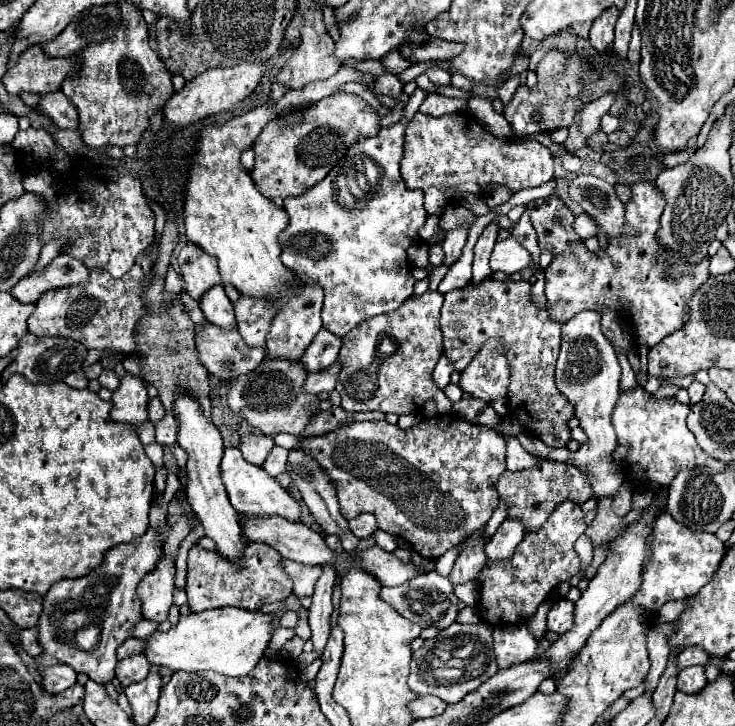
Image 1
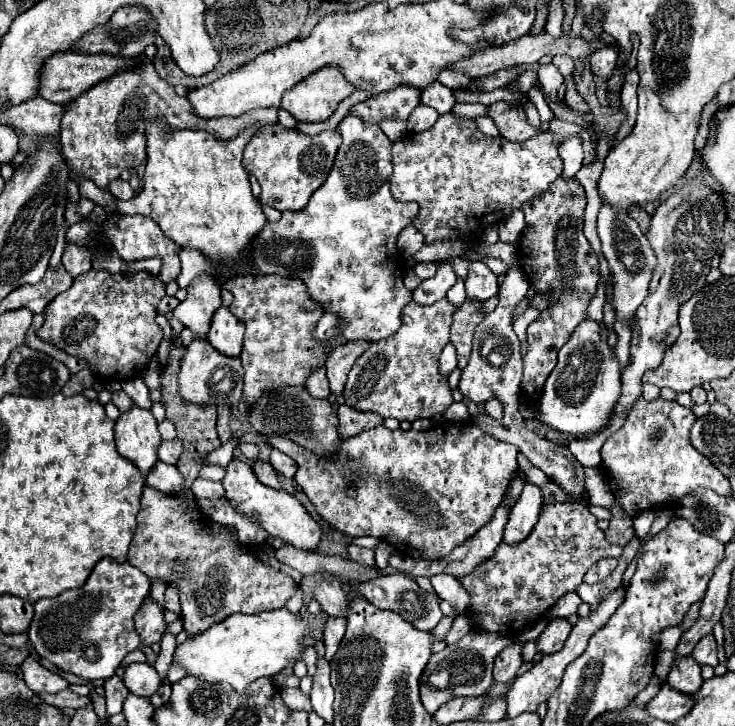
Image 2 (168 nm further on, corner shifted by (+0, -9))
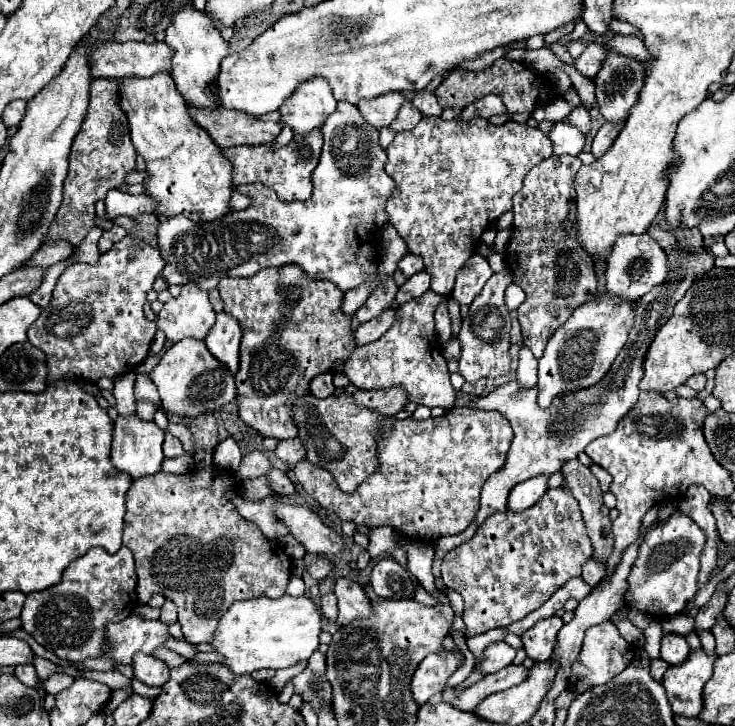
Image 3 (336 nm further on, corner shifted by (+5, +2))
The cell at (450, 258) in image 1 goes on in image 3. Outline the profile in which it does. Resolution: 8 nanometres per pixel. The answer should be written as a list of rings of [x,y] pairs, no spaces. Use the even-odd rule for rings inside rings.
[[[420,271],[418,275],[410,277],[410,279],[408,279],[400,289],[398,289],[396,303],[398,303],[398,305],[408,303],[408,301],[412,301],[412,299],[420,297],[422,293],[426,293],[428,289],[430,289],[430,277],[428,277],[428,273]]]

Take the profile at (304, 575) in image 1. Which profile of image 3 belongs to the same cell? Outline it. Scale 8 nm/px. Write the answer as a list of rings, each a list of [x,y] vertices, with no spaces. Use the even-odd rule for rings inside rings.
[[[336,579],[334,593],[338,597],[338,609],[340,609],[340,615],[336,619],[338,625],[348,625],[354,619],[364,619],[374,613],[370,599],[356,581]]]

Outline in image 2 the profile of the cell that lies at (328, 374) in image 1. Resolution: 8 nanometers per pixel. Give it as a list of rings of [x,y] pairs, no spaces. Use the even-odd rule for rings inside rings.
[[[357,340],[357,342],[345,342],[341,346],[337,346],[337,350],[333,350],[325,362],[327,366],[327,380],[329,380],[329,388],[331,394],[339,396],[345,388],[347,382],[347,374],[351,370],[351,366],[355,364],[357,356],[361,356],[365,352],[369,342]]]

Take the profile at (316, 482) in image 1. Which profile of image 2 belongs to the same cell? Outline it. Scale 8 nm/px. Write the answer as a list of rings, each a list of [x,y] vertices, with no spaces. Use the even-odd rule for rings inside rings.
[[[361,548],[361,550],[347,550],[347,552],[349,552],[349,558],[351,558],[351,560],[363,562],[363,564],[367,564],[367,566],[373,566],[373,564],[375,564],[375,554],[373,554],[373,550]]]

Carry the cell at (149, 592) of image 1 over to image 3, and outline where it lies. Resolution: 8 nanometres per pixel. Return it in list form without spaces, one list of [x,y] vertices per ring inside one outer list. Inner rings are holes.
[[[132,613],[124,621],[110,623],[106,627],[106,639],[110,645],[106,655],[114,665],[132,665],[134,653],[154,653],[164,647],[168,637],[168,627],[160,621],[146,621]]]

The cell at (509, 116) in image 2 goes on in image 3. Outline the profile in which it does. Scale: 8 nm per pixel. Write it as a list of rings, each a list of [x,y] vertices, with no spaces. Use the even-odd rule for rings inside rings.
[[[488,95],[488,97],[482,97],[480,101],[468,105],[466,109],[460,111],[458,119],[462,121],[470,121],[474,117],[492,117],[492,115],[500,115],[500,113],[506,113],[506,107],[502,105],[502,99],[498,95]]]

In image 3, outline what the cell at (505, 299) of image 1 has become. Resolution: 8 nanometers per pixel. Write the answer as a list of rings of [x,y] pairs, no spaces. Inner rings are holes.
[[[552,155],[546,161],[538,163],[524,177],[524,187],[514,195],[514,231],[506,245],[504,259],[506,267],[514,275],[514,283],[518,283],[526,293],[526,301],[518,307],[518,321],[524,331],[524,343],[532,349],[536,359],[542,357],[548,337],[572,315],[578,305],[590,301],[596,293],[594,269],[586,265],[586,257],[582,257],[582,249],[578,249],[578,241],[574,241],[574,173],[580,169],[580,165],[582,163],[578,157]]]

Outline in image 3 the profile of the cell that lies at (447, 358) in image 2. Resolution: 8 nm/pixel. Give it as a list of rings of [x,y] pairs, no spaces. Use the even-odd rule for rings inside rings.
[[[444,297],[444,301],[436,307],[434,321],[436,321],[436,335],[440,337],[440,341],[448,341],[452,337],[450,317],[448,317],[448,297]]]

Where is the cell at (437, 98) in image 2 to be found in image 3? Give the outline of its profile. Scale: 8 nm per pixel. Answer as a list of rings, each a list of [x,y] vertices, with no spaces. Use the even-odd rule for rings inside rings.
[[[420,93],[414,97],[412,103],[422,113],[422,117],[440,117],[440,113],[442,113],[434,93]]]

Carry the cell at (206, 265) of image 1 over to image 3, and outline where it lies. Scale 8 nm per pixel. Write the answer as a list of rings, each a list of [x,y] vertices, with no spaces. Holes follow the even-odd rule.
[[[184,285],[180,297],[170,299],[156,315],[156,327],[166,335],[166,349],[186,337],[206,339],[214,321],[208,293],[196,285]]]

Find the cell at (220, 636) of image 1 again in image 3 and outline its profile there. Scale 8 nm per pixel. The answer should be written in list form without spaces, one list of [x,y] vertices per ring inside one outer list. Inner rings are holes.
[[[290,597],[280,599],[248,599],[234,601],[234,605],[218,623],[212,645],[220,655],[226,657],[226,667],[234,675],[252,673],[256,669],[284,669],[308,661],[310,655],[320,647],[318,635],[322,633],[322,615],[314,599]]]

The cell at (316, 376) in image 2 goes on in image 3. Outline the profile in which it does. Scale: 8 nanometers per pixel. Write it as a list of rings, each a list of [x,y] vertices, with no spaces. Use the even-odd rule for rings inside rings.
[[[328,371],[328,373],[322,373],[322,375],[318,375],[318,377],[314,377],[312,381],[310,381],[310,393],[314,395],[314,397],[318,397],[318,399],[326,399],[326,397],[330,397],[332,393],[334,393],[334,383],[332,383],[332,373]]]

